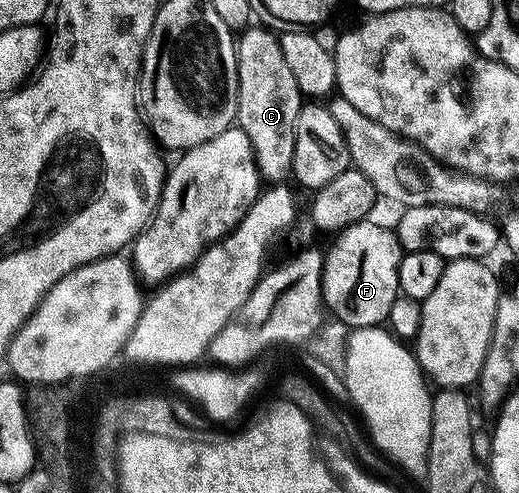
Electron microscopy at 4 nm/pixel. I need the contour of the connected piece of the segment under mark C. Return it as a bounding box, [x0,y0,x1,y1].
[236,26,303,182]

